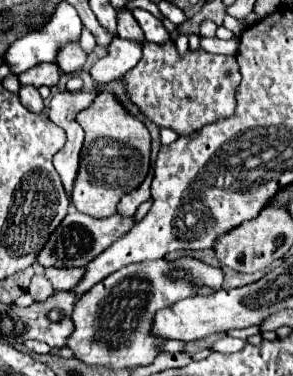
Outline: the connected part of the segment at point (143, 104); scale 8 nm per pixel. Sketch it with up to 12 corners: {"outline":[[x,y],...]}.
{"outline":[[147,41],[121,81],[185,137],[235,113],[235,57]]}

